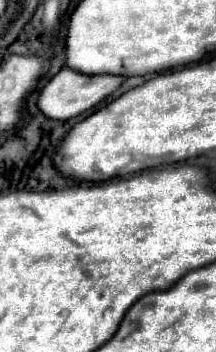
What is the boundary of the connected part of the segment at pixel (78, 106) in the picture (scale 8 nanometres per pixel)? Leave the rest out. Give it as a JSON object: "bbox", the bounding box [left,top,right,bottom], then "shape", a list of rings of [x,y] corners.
{"bbox":[38,67,124,119],"shape":[[[68,67],[60,69],[40,91],[38,95],[38,109],[48,117],[48,119],[72,119],[92,107],[96,107],[104,97],[108,97],[114,89],[120,87],[124,77],[114,77],[114,75],[82,75],[78,71],[70,71]]]}

